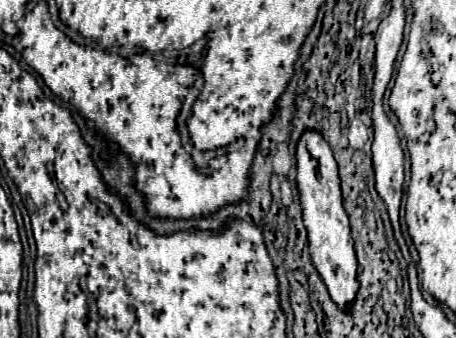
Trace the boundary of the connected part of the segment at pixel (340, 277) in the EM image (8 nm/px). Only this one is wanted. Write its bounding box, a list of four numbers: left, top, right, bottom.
[297,132,359,310]

